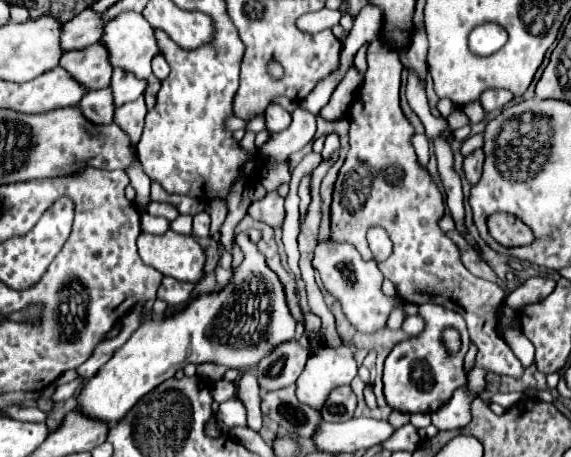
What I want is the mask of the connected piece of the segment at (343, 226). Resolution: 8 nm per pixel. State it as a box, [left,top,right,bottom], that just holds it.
[330,40,524,396]

